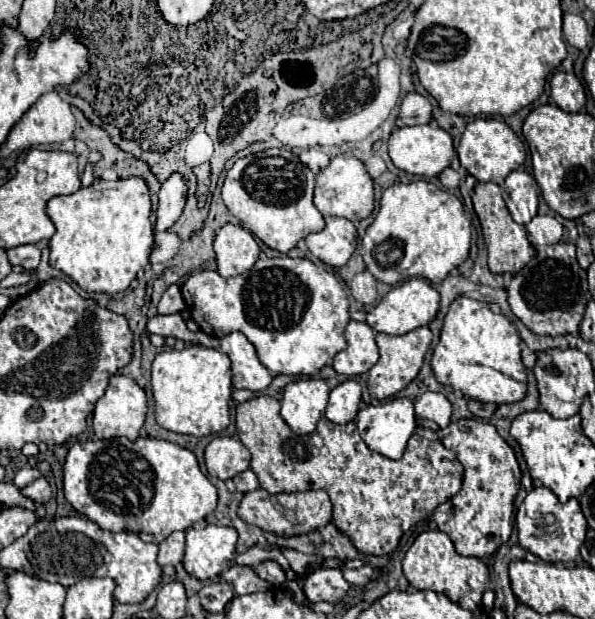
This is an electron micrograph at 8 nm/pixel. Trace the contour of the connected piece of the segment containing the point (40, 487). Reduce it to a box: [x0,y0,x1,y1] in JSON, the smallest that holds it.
[22,477,52,503]

